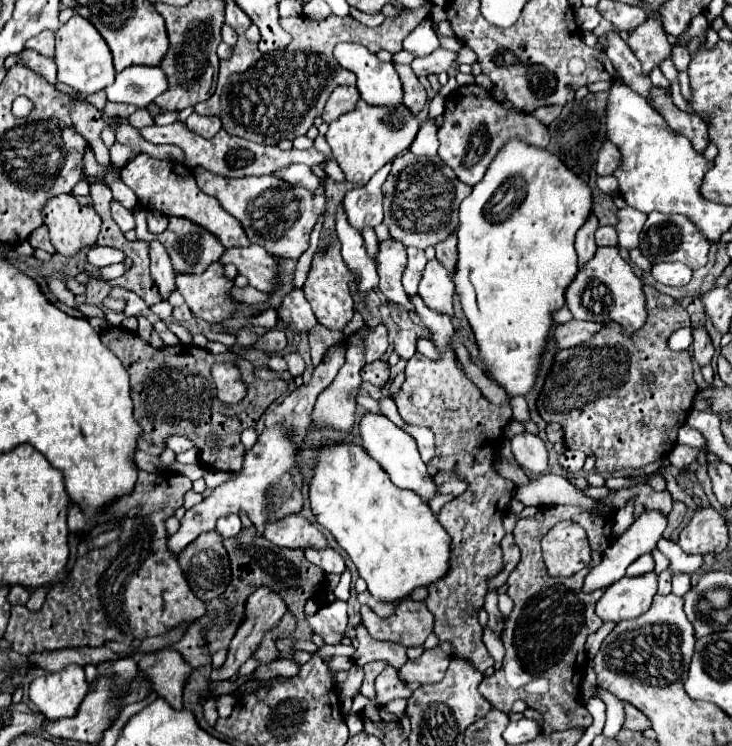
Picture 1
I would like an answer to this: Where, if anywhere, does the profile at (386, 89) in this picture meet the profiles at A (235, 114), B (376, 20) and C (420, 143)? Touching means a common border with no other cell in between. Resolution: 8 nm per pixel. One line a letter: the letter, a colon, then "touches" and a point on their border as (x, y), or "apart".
A: touches (347, 68)
B: apart
C: apart

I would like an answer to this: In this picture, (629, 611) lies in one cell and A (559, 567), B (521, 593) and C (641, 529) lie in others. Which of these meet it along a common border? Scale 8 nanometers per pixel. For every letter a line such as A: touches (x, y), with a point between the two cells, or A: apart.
A: apart
B: touches (595, 607)
C: touches (614, 582)

